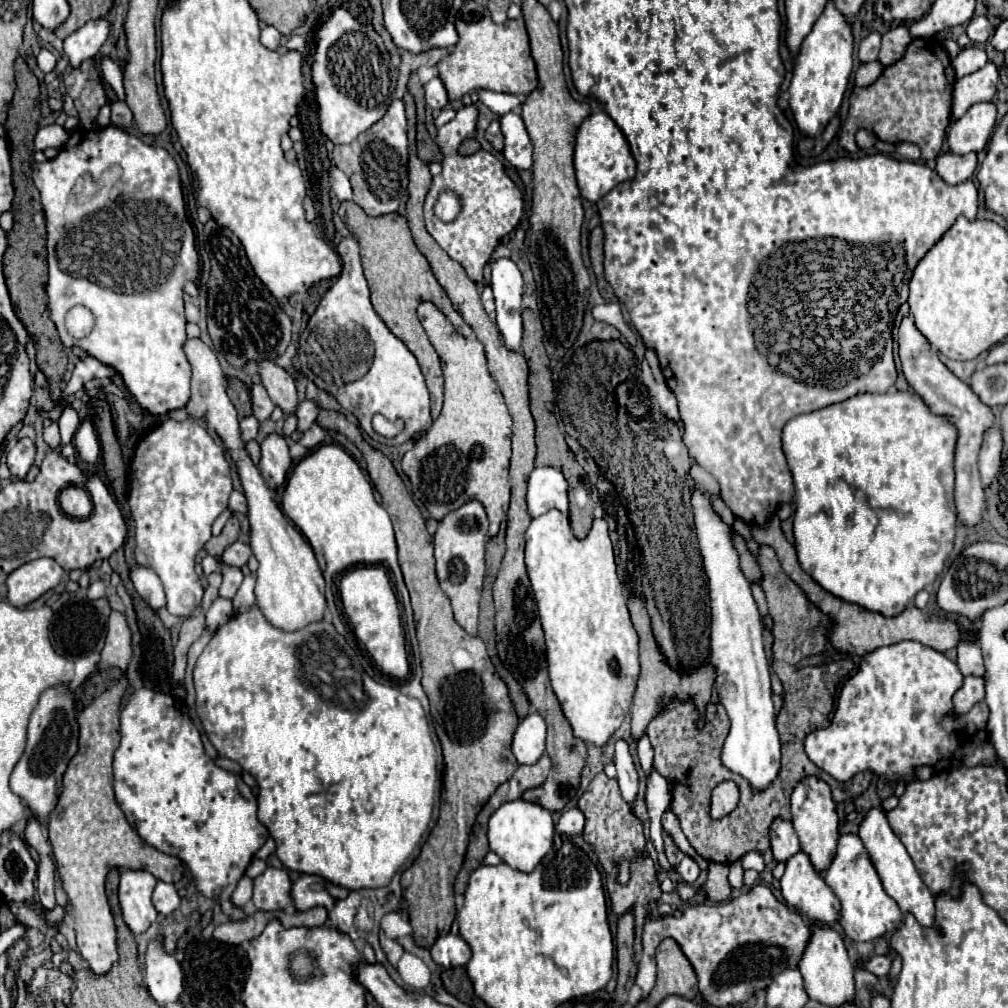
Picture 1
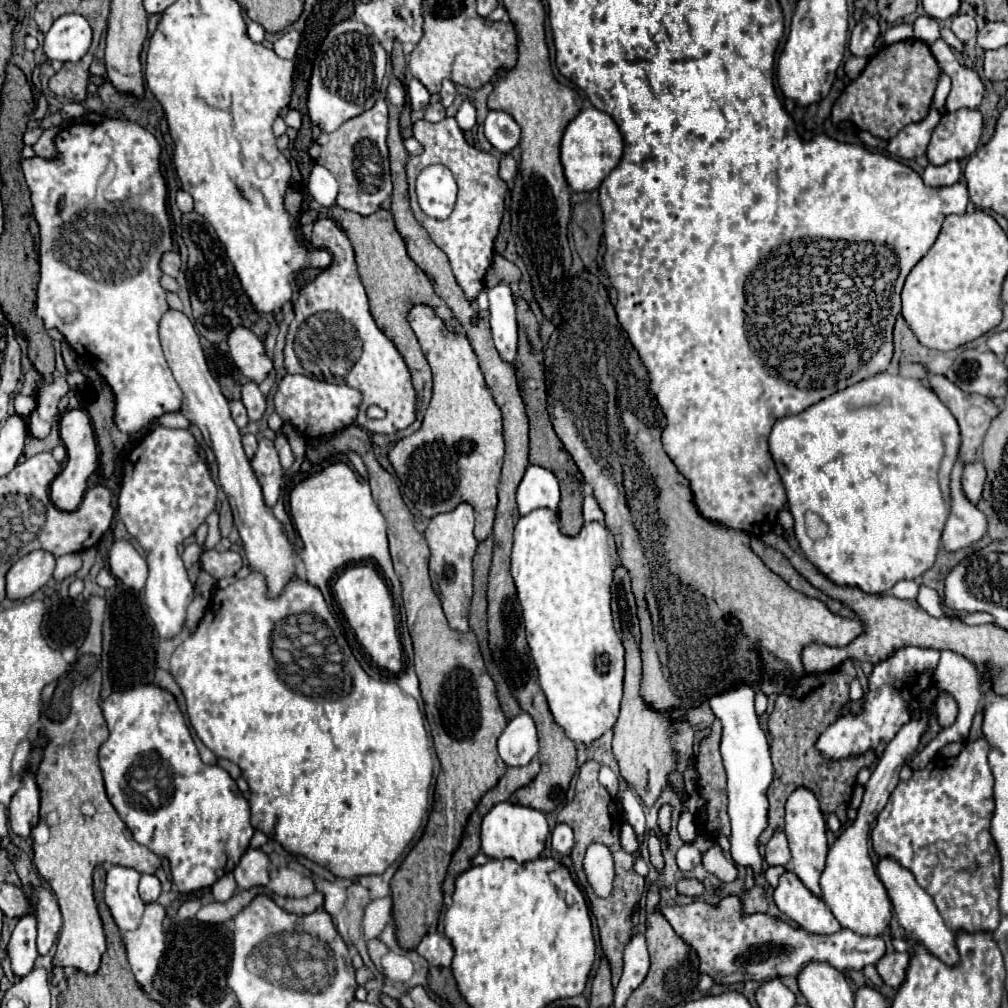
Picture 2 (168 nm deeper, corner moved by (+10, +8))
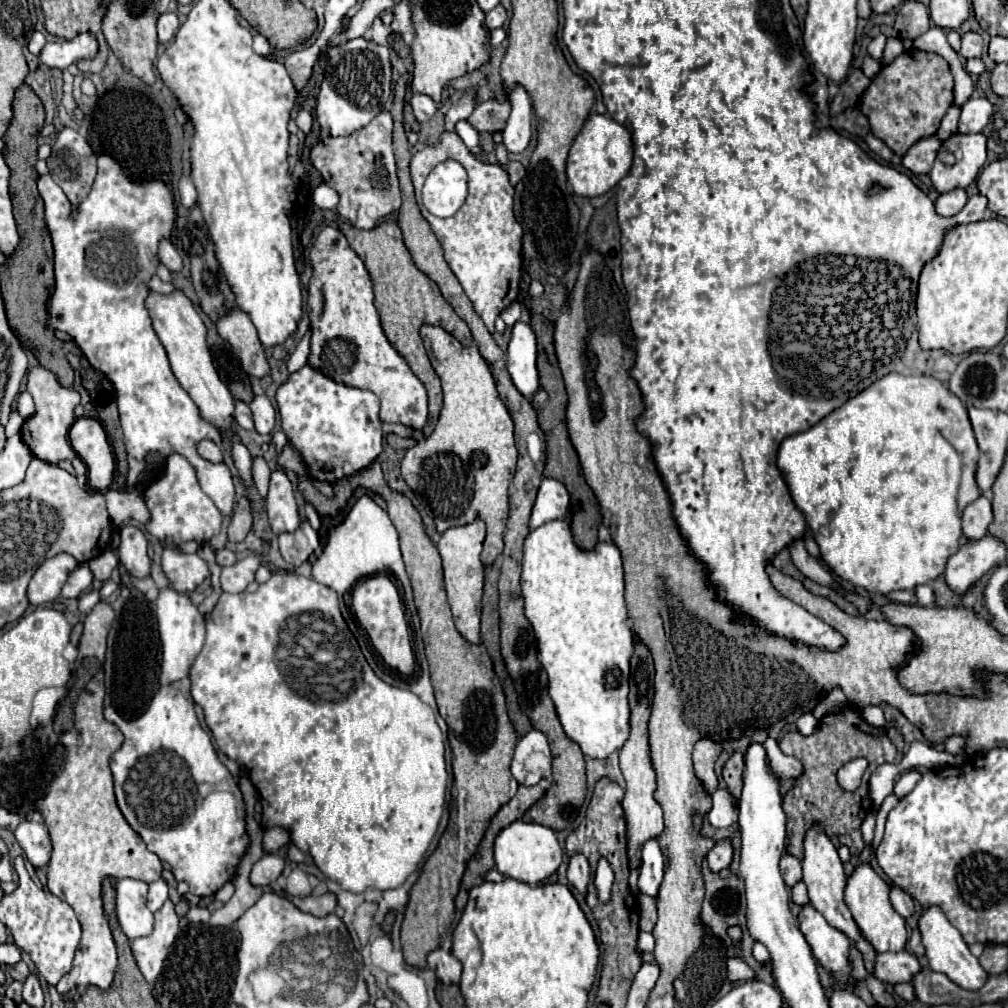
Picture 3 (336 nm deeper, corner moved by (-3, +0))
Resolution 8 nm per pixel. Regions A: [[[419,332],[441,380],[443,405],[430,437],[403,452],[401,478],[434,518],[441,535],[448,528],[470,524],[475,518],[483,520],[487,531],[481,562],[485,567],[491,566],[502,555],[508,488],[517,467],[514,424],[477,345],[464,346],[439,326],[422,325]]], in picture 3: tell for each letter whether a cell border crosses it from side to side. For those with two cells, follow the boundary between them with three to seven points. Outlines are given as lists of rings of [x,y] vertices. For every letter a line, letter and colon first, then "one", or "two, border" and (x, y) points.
A: one

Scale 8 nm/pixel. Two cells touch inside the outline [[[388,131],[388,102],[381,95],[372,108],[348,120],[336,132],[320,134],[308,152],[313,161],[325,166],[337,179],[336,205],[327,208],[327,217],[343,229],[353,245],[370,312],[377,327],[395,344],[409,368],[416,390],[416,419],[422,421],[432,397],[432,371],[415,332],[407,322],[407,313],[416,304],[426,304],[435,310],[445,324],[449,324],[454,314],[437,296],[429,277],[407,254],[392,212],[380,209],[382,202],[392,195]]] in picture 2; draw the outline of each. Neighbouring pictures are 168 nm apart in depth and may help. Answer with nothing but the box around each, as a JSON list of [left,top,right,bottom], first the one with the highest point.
[[309,95,392,216],[327,205,454,421]]

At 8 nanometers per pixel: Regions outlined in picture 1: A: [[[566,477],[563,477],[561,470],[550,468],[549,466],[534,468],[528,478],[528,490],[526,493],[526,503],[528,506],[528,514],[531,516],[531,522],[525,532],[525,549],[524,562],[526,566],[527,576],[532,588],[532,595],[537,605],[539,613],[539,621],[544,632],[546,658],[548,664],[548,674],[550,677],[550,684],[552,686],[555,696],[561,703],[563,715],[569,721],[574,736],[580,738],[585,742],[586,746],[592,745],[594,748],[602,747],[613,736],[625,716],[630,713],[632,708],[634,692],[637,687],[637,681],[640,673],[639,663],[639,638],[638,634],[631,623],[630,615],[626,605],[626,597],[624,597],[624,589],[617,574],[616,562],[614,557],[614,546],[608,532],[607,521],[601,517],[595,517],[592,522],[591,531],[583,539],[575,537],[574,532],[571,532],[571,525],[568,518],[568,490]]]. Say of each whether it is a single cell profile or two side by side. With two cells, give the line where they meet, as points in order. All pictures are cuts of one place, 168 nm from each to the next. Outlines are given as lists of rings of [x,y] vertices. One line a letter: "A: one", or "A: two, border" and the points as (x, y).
A: two, border (567, 515), (553, 508), (531, 519)

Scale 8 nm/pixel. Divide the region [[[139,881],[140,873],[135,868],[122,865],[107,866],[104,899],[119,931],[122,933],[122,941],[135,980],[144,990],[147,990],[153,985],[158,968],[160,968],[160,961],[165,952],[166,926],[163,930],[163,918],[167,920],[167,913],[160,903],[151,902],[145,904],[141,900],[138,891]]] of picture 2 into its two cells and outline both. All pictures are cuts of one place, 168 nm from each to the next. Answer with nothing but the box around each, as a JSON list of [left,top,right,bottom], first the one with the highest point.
[[104,866,146,933],[122,902,167,990]]

